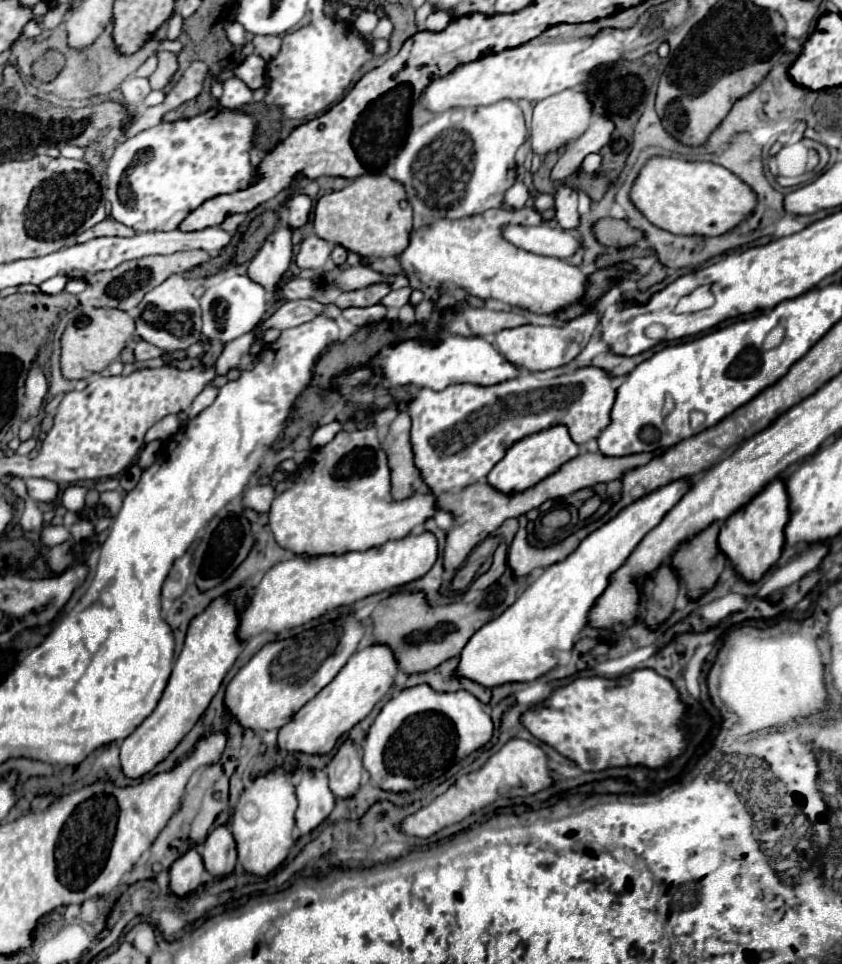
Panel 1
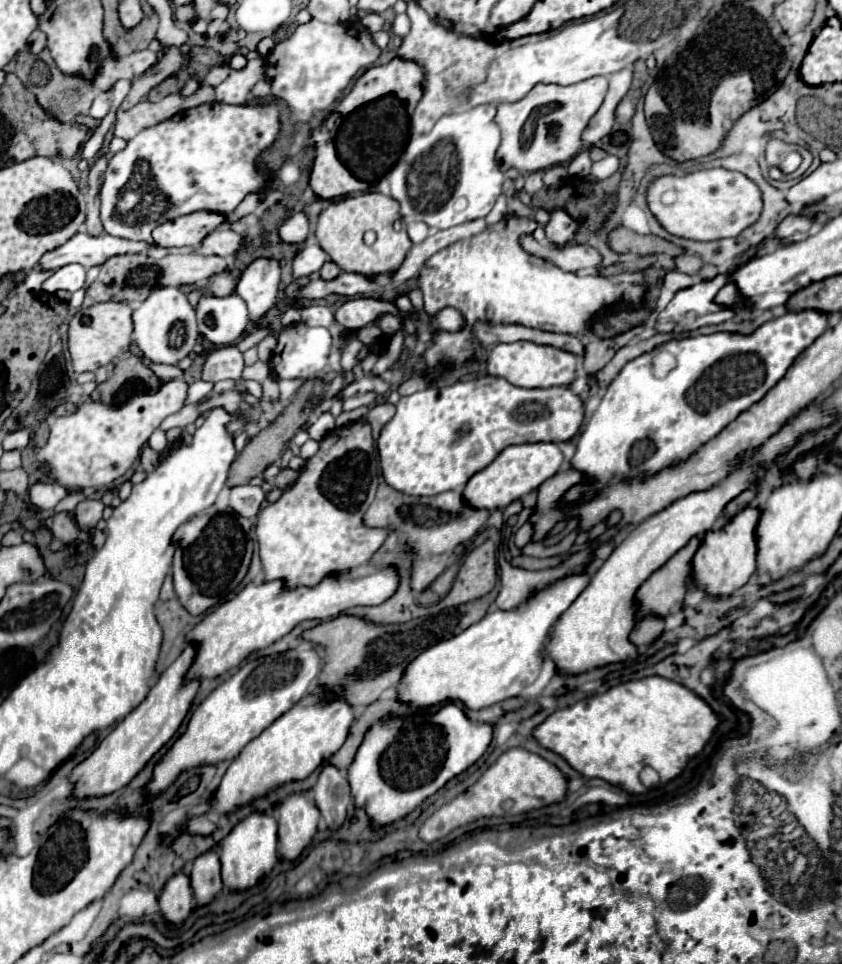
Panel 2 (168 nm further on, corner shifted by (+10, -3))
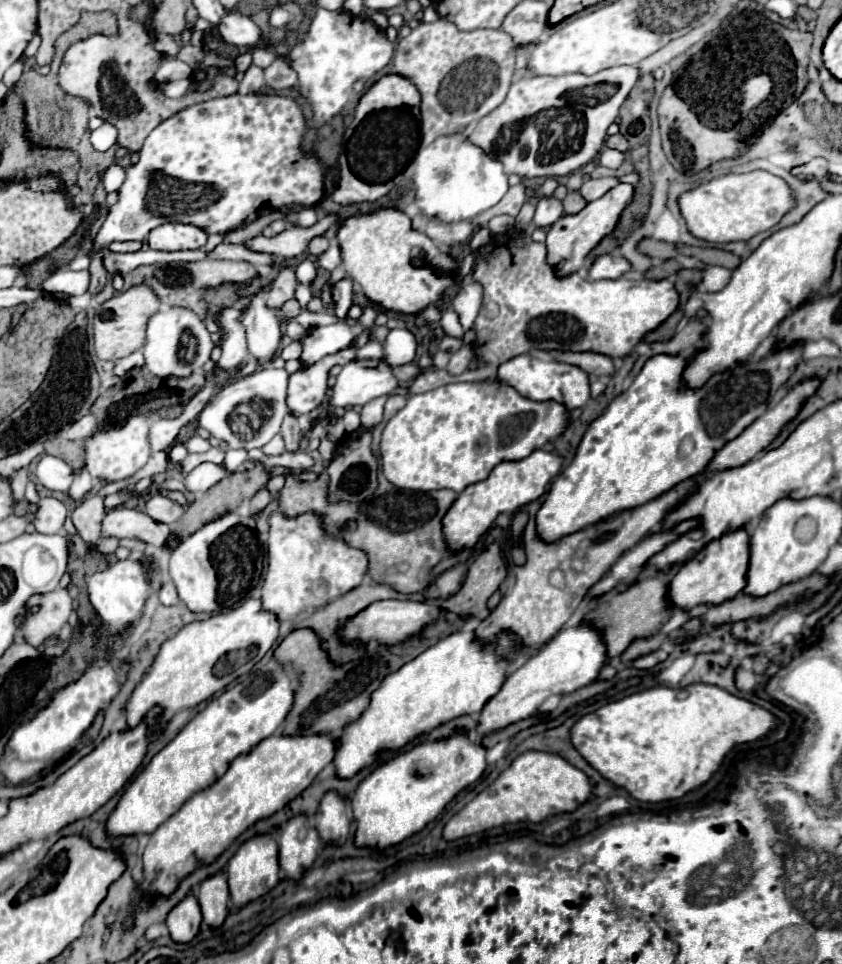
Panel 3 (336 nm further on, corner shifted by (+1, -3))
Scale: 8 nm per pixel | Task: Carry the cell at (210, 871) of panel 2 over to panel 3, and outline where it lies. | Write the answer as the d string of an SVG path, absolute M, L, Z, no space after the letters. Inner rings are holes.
M218 871L212 877L206 877L200 883L200 893L198 893L198 901L202 907L202 917L204 923L208 923L210 927L220 927L222 921L228 915L228 881L224 871Z

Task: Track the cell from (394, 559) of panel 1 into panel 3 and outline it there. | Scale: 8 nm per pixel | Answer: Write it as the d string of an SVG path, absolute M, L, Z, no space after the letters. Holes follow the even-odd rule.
M254 597L246 599L242 605L230 609L230 611L216 613L210 619L186 625L172 639L162 643L162 649L160 649L154 665L150 667L150 671L146 673L142 683L132 693L128 707L126 707L128 727L136 727L154 705L160 705L164 709L162 719L170 721L178 711L182 711L186 707L194 707L194 705L210 699L210 695L218 693L228 683L232 683L236 677L250 671L254 667L254 663L258 663L272 649L278 635L280 635L278 617L270 611L264 611L262 601L254 599ZM250 647L256 647L256 655L246 665L238 667L232 675L224 675L224 677L214 675L214 665L220 657L224 657L230 651L250 649Z

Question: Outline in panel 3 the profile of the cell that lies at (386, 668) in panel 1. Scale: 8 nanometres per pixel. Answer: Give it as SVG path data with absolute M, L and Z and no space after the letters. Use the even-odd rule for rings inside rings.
M270 735L250 753L236 757L214 785L194 793L178 813L154 831L142 855L142 889L148 889L150 895L170 895L178 887L178 881L190 875L196 865L214 861L252 823L270 817L300 795L334 759L338 745L340 739L328 735Z

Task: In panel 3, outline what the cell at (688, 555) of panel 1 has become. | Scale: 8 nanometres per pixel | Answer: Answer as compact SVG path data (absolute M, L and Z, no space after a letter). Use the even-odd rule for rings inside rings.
M646 571L634 585L628 589L616 589L604 595L592 613L586 613L586 621L592 621L596 627L604 631L604 639L608 645L610 657L620 657L624 649L636 637L650 637L658 633L658 629L672 617L672 603L668 597L668 583L654 571Z

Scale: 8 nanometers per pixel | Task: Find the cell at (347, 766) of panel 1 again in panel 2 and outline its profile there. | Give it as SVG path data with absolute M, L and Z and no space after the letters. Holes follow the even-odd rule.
M333 765L323 767L313 787L313 801L321 811L327 829L337 831L343 825L347 817L347 805L351 803L347 773L335 769Z

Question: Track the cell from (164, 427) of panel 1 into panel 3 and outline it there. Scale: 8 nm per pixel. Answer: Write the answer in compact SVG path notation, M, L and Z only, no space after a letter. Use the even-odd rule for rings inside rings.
M276 355L262 371L256 371L248 377L242 377L222 387L220 393L214 395L198 415L198 425L216 439L228 441L232 449L264 447L280 431L280 423L288 413L286 407L288 373L285 363L286 361ZM266 385L274 385L274 393L270 393Z

